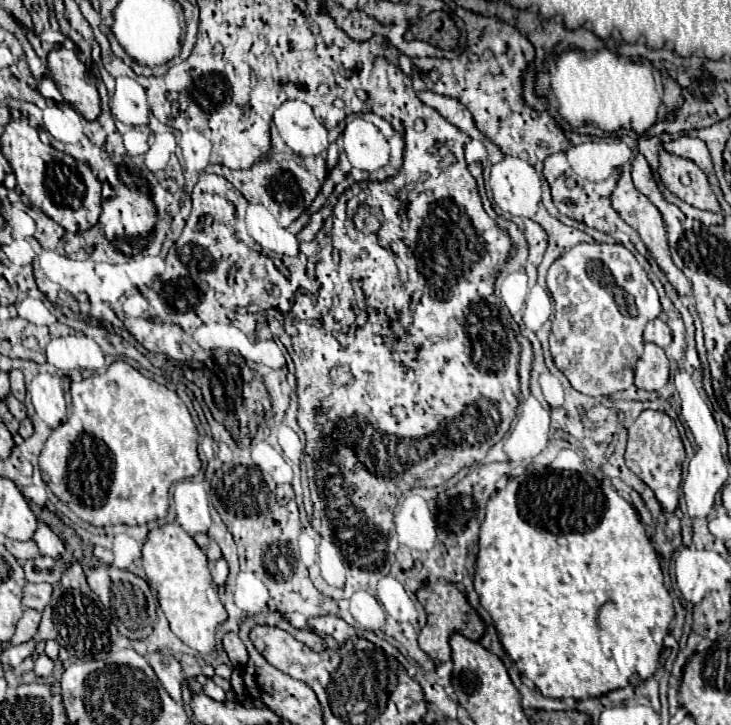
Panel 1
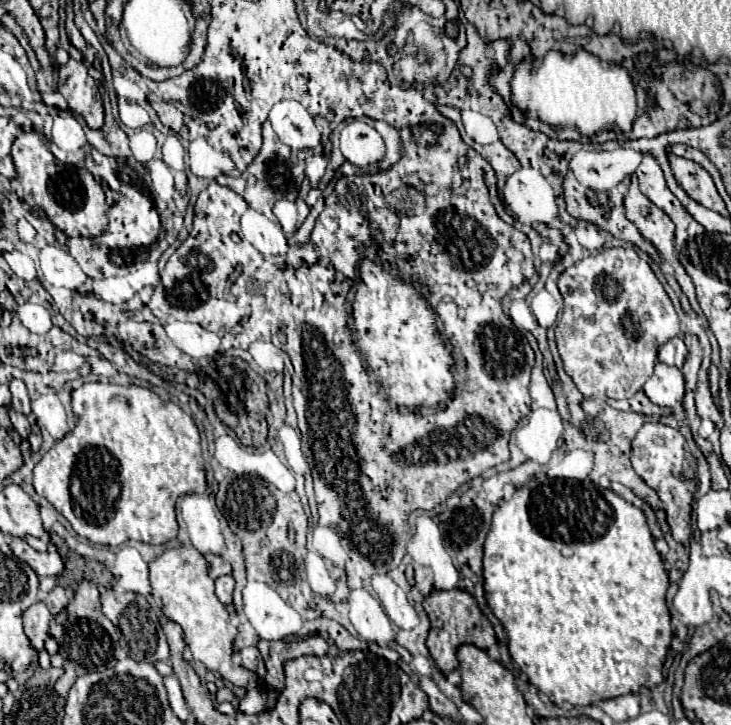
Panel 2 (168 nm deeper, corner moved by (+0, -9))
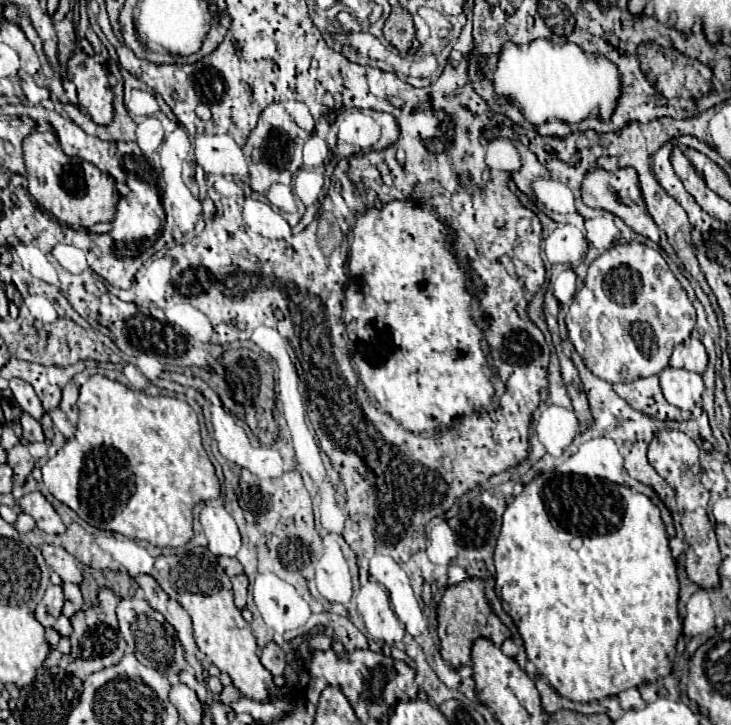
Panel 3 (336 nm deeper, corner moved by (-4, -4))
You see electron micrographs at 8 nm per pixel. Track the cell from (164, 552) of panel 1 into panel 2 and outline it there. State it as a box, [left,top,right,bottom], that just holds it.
[149,546,259,690]

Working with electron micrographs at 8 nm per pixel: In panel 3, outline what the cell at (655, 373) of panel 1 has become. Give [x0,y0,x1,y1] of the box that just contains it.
[659,367,703,411]

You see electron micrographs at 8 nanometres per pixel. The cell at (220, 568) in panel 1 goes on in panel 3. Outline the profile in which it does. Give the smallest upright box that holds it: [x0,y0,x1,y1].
[231,573,249,609]

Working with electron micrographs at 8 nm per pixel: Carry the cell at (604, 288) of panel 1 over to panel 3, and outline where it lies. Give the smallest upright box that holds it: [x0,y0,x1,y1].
[565,241,695,385]

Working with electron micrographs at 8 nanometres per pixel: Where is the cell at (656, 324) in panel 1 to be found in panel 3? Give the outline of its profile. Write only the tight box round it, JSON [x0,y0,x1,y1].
[669,339,707,373]

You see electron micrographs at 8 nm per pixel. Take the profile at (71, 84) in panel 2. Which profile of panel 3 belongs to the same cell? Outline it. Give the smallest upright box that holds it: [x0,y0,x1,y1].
[67,53,113,125]

